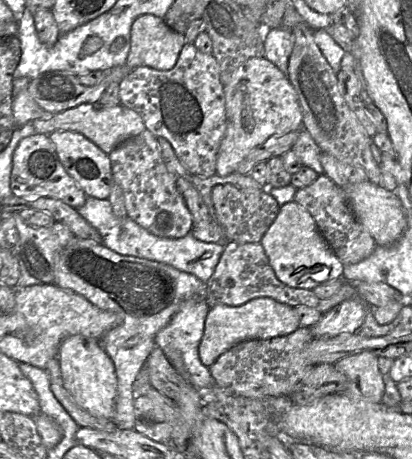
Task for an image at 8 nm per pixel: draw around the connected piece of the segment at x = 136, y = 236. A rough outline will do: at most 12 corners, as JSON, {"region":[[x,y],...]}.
{"region":[[108,199],[76,209],[120,255],[167,264],[207,283],[225,243],[152,235]]}

